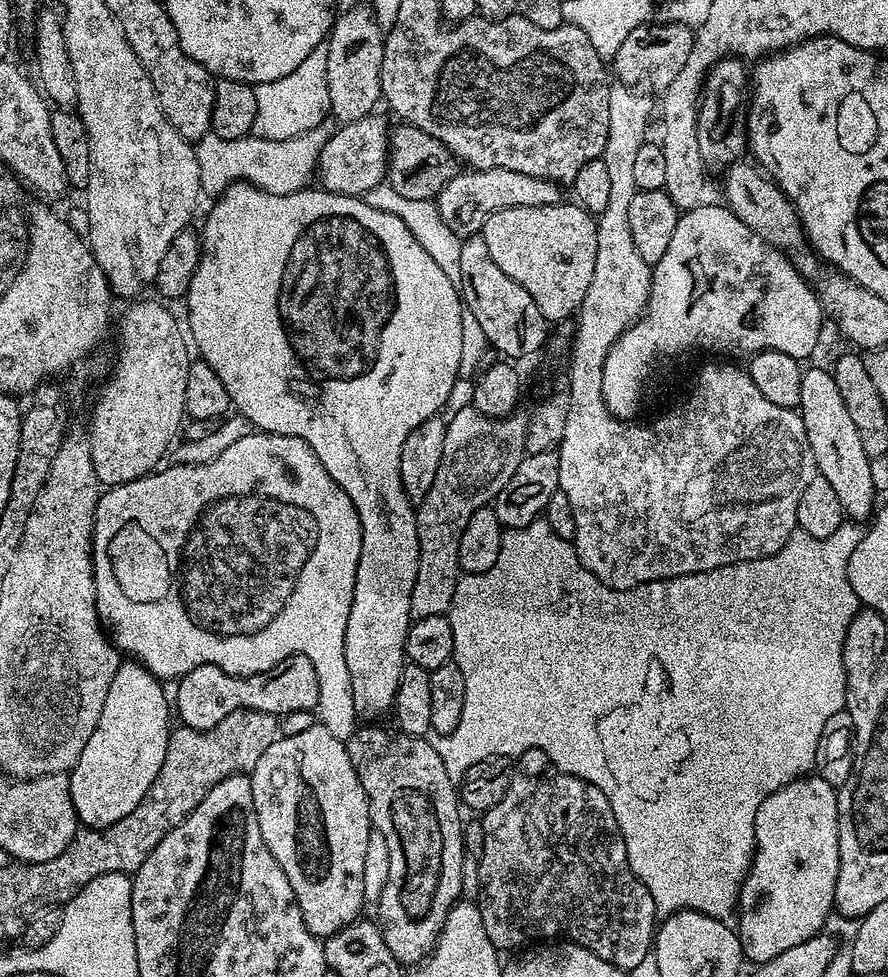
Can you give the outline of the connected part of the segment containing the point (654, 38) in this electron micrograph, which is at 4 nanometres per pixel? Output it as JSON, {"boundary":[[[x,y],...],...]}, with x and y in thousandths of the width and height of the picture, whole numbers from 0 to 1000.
{"boundary":[[[743,23],[740,26],[740,29],[734,29],[735,27],[716,29],[709,35],[705,35],[700,47],[696,47],[694,56],[688,58],[688,73],[693,81],[694,78],[698,81],[695,83],[699,87],[720,88],[722,91],[747,96],[755,88],[755,84],[759,84],[760,78],[768,73],[768,68],[777,55],[780,30],[773,25],[756,23]]]}

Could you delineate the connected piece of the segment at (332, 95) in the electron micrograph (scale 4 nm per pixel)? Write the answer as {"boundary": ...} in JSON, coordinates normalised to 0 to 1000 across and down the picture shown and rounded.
{"boundary":[[[413,3],[401,4],[375,19],[367,42],[367,92],[369,114],[380,128],[403,125],[403,121],[412,121],[425,114],[423,105],[427,107],[430,102],[432,39],[434,34]]]}

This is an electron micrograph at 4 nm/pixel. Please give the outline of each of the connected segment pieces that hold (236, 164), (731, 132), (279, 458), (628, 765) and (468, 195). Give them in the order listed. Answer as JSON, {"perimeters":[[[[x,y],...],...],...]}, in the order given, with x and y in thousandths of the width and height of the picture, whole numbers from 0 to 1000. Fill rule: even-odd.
{"perimeters":[[[[366,125],[354,129],[354,133],[345,133],[345,137],[305,143],[294,139],[274,139],[273,141],[245,141],[238,137],[220,144],[218,150],[223,162],[223,182],[225,195],[242,203],[261,188],[284,188],[288,192],[300,194],[304,199],[331,199],[348,191],[358,176],[363,149],[376,134],[373,126]]],[[[818,57],[797,71],[791,91],[786,129],[786,154],[791,154],[791,166],[798,177],[819,174],[823,168],[837,165],[842,150],[842,117],[840,114],[840,87],[845,78],[837,60]]],[[[284,440],[284,441],[280,441],[280,443],[279,443],[279,446],[278,446],[278,447],[277,447],[277,448],[268,448],[268,452],[264,452],[264,456],[259,456],[259,458],[257,458],[257,460],[256,460],[256,461],[250,461],[250,465],[245,465],[245,469],[241,469],[241,473],[232,473],[232,474],[231,474],[231,475],[200,475],[200,474],[195,474],[195,475],[194,475],[194,476],[193,476],[193,478],[194,478],[194,479],[185,479],[185,478],[181,478],[181,479],[180,479],[180,480],[179,480],[179,481],[177,481],[177,482],[175,482],[175,483],[172,483],[172,484],[170,484],[170,485],[168,485],[168,486],[166,486],[166,487],[161,487],[161,488],[160,488],[160,489],[155,489],[155,490],[154,490],[154,491],[148,491],[148,492],[146,492],[146,493],[142,493],[142,494],[141,494],[141,495],[136,495],[136,496],[134,496],[134,497],[126,497],[126,498],[123,498],[123,499],[122,499],[122,501],[120,501],[120,503],[118,503],[118,504],[117,504],[117,505],[116,505],[116,507],[114,507],[114,510],[113,510],[113,513],[110,513],[110,515],[109,515],[109,516],[108,516],[108,529],[107,529],[107,530],[106,530],[106,538],[110,538],[110,540],[131,540],[131,549],[133,549],[133,553],[135,553],[135,557],[137,557],[137,561],[140,561],[140,575],[142,575],[142,596],[137,596],[137,598],[131,598],[131,604],[128,604],[128,608],[126,608],[126,612],[108,612],[108,626],[109,626],[109,628],[111,628],[111,631],[114,631],[114,634],[115,634],[115,635],[116,635],[116,636],[119,636],[119,639],[120,639],[120,642],[122,642],[122,643],[123,643],[123,644],[124,644],[124,645],[125,645],[125,643],[124,643],[124,642],[126,642],[126,645],[127,645],[127,647],[128,647],[128,648],[131,648],[131,649],[133,649],[133,653],[132,653],[132,652],[131,652],[131,659],[132,659],[132,662],[133,662],[133,663],[134,663],[134,666],[135,666],[135,667],[136,667],[136,668],[139,668],[139,670],[140,670],[140,671],[141,671],[141,672],[144,672],[144,673],[148,673],[148,675],[149,675],[149,676],[150,676],[150,677],[154,677],[154,678],[157,678],[157,679],[158,679],[158,680],[160,680],[160,681],[162,681],[162,682],[163,682],[163,683],[164,683],[164,684],[166,684],[166,685],[167,685],[167,686],[168,686],[168,687],[170,687],[170,688],[171,688],[171,690],[172,690],[172,691],[173,691],[173,692],[175,692],[175,693],[177,693],[177,694],[179,694],[179,695],[180,695],[180,696],[181,696],[181,697],[185,697],[185,698],[194,698],[194,697],[197,697],[197,696],[198,696],[198,695],[199,695],[199,694],[202,694],[202,693],[205,693],[205,692],[208,692],[208,690],[211,690],[211,688],[213,688],[213,687],[214,687],[214,686],[218,686],[218,685],[220,685],[220,684],[222,684],[222,683],[223,683],[223,682],[232,682],[232,681],[233,681],[233,680],[240,680],[240,681],[241,681],[241,682],[245,682],[245,683],[247,683],[247,684],[248,684],[248,685],[249,685],[249,686],[250,686],[250,687],[251,687],[251,688],[252,688],[252,689],[253,689],[253,690],[256,690],[256,691],[257,691],[257,692],[285,692],[285,691],[286,691],[286,690],[295,690],[295,689],[296,689],[296,688],[298,688],[298,687],[300,687],[300,686],[304,686],[304,685],[305,685],[305,684],[307,684],[307,683],[309,683],[309,682],[313,682],[313,678],[318,678],[318,677],[319,677],[319,676],[321,676],[321,675],[322,675],[322,673],[327,673],[327,672],[328,672],[328,671],[343,671],[343,672],[345,672],[345,673],[349,673],[349,678],[354,678],[354,690],[358,690],[358,706],[359,706],[359,707],[360,707],[360,720],[359,720],[359,722],[358,722],[358,737],[359,737],[359,740],[361,740],[361,741],[364,741],[364,742],[365,742],[365,745],[366,745],[366,746],[367,746],[367,747],[372,747],[372,751],[376,751],[376,755],[381,755],[381,756],[382,756],[382,757],[386,757],[386,758],[389,758],[389,759],[390,759],[390,758],[392,758],[392,757],[393,757],[393,755],[395,755],[395,753],[396,753],[396,752],[399,752],[399,751],[400,751],[400,749],[401,749],[401,747],[402,747],[402,744],[403,744],[403,738],[402,738],[402,735],[401,735],[401,728],[400,728],[400,727],[399,727],[399,710],[398,710],[398,708],[396,708],[396,707],[395,707],[395,706],[394,706],[394,686],[390,686],[390,665],[389,665],[389,664],[387,664],[387,654],[389,654],[389,653],[390,653],[390,637],[391,637],[391,636],[392,636],[392,634],[393,634],[393,633],[394,633],[394,620],[395,620],[395,619],[396,619],[396,617],[398,617],[398,616],[399,616],[399,596],[400,596],[400,595],[401,595],[401,589],[402,589],[402,588],[403,588],[403,571],[404,571],[404,570],[405,570],[405,568],[407,568],[407,567],[408,567],[408,538],[407,538],[407,537],[405,537],[405,531],[404,531],[404,530],[403,530],[403,522],[402,522],[402,521],[401,521],[401,519],[400,519],[400,518],[399,518],[399,514],[394,514],[394,510],[393,510],[393,509],[392,509],[392,507],[391,507],[391,506],[390,506],[390,502],[385,502],[385,497],[381,497],[381,493],[376,493],[376,489],[372,489],[372,485],[367,485],[367,481],[366,481],[366,480],[365,480],[365,478],[364,478],[364,477],[363,477],[363,473],[358,473],[358,469],[357,469],[357,468],[356,468],[356,466],[355,466],[355,465],[354,465],[354,461],[352,461],[352,460],[350,460],[350,459],[349,459],[349,456],[345,456],[345,452],[340,452],[340,448],[331,448],[331,447],[330,447],[330,446],[319,446],[319,445],[318,445],[318,444],[309,444],[309,443],[307,443],[307,442],[294,442],[294,441],[292,441],[292,440]],[[171,553],[180,553],[180,561],[185,561],[185,565],[171,565]]],[[[609,530],[597,534],[595,538],[571,541],[563,551],[561,575],[556,575],[556,579],[552,579],[552,583],[546,585],[528,585],[519,589],[518,593],[514,595],[509,619],[505,621],[502,627],[507,637],[507,645],[511,645],[509,676],[516,682],[516,686],[520,686],[520,695],[525,697],[525,720],[520,723],[520,735],[516,735],[516,743],[511,743],[511,747],[507,751],[485,754],[489,768],[493,768],[493,776],[498,776],[498,784],[502,784],[502,792],[507,792],[510,800],[516,800],[525,792],[525,788],[529,788],[529,784],[534,784],[534,780],[543,780],[553,774],[580,776],[598,766],[610,768],[617,773],[619,780],[624,780],[624,784],[628,784],[628,788],[633,788],[652,798],[664,800],[664,805],[673,805],[673,809],[678,809],[678,813],[682,813],[682,821],[687,821],[687,825],[691,829],[691,837],[696,841],[698,853],[705,862],[709,890],[721,900],[723,907],[727,907],[732,919],[736,919],[739,932],[744,939],[755,938],[759,933],[789,933],[805,942],[819,943],[820,937],[823,933],[825,937],[830,932],[833,924],[833,909],[842,898],[843,888],[847,887],[847,877],[851,875],[849,837],[854,833],[854,825],[858,825],[858,821],[863,821],[863,817],[867,817],[867,813],[872,813],[881,805],[885,805],[903,794],[911,793],[918,787],[921,755],[926,751],[926,746],[938,731],[952,728],[950,715],[953,714],[955,687],[950,685],[950,654],[957,637],[971,622],[967,612],[962,608],[955,595],[955,576],[957,575],[957,567],[962,567],[962,559],[966,559],[970,548],[970,537],[964,534],[952,534],[947,540],[939,542],[939,547],[935,547],[935,551],[917,551],[898,542],[887,552],[885,559],[881,559],[881,563],[876,563],[876,567],[870,569],[831,575],[822,579],[809,579],[809,583],[773,588],[753,594],[738,594],[705,604],[696,604],[682,600],[677,594],[669,592],[669,588],[664,588],[664,583],[660,583],[660,579],[651,571],[648,556],[637,551],[628,551],[628,547],[624,547],[624,542],[619,542],[616,532]]],[[[518,174],[491,202],[489,208],[498,227],[511,235],[516,243],[537,241],[545,232],[545,224],[561,215],[574,215],[583,211],[615,211],[632,208],[632,189],[623,184],[597,182],[597,178],[583,178],[579,174]]]]}

